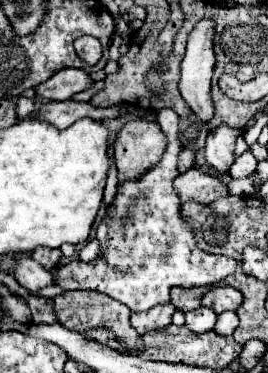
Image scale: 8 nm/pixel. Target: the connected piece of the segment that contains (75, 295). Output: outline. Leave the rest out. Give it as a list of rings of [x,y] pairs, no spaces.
[[[88,290],[88,292],[68,292],[64,296],[56,296],[54,312],[58,316],[58,322],[62,326],[66,326],[68,330],[82,332],[82,330],[90,330],[94,326],[104,326],[104,328],[114,330],[118,338],[128,340],[128,342],[124,342],[128,348],[134,348],[134,350],[142,348],[142,342],[138,340],[138,332],[130,326],[130,310],[126,310],[126,306],[122,306],[120,302],[114,302],[114,298],[104,296],[102,292]]]

